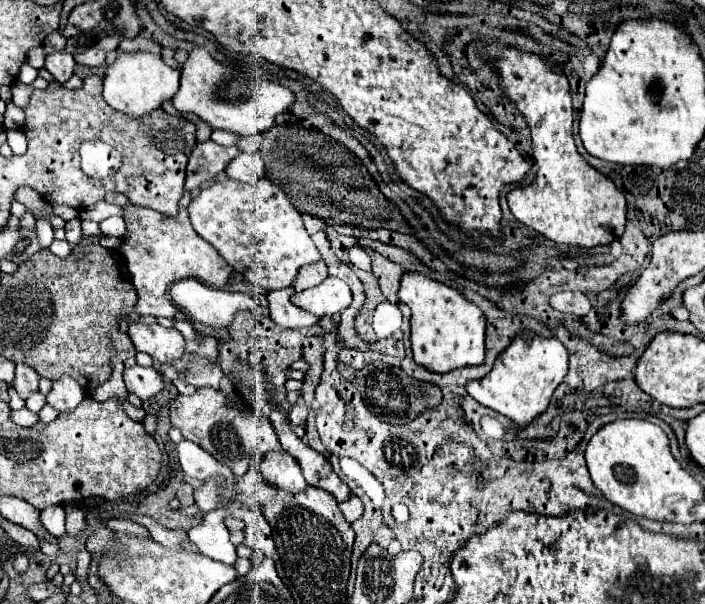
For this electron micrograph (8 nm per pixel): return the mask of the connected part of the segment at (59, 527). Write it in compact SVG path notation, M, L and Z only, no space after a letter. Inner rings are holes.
M51 506L41 510L41 524L51 536L61 536L65 532L65 510L63 506Z

